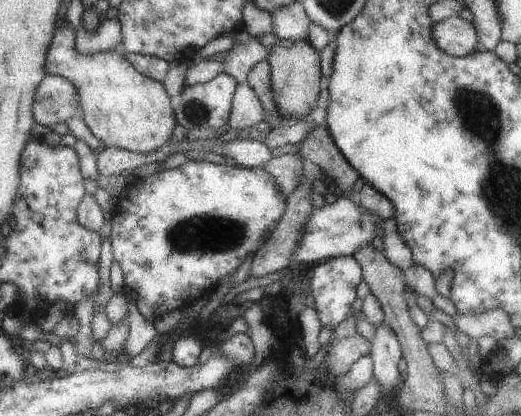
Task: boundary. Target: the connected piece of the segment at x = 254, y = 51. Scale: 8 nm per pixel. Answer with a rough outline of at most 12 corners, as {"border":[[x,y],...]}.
{"border":[[249,38],[231,47],[221,62],[236,84],[244,82],[250,68],[269,53]]}

